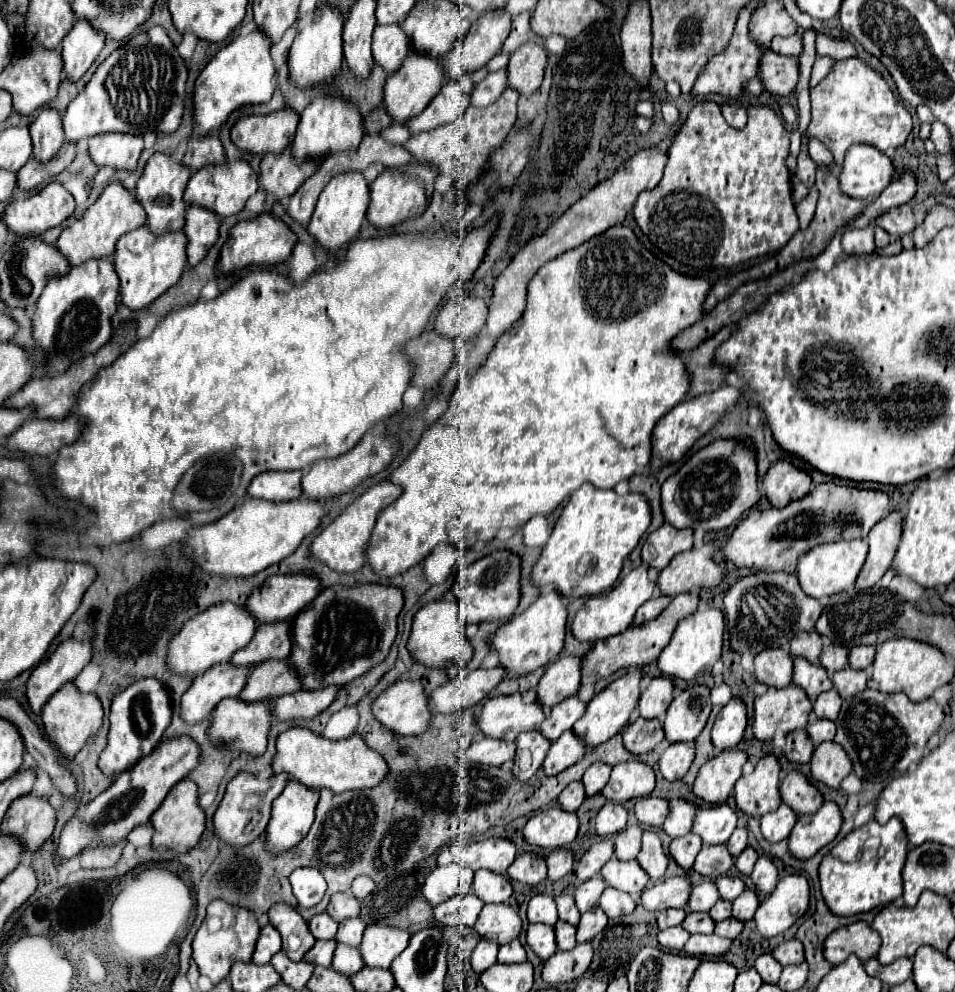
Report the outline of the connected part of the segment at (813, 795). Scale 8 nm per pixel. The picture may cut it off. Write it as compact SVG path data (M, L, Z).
M798 769L790 771L780 783L782 801L786 801L798 815L814 813L822 805L822 793L806 779L806 775Z

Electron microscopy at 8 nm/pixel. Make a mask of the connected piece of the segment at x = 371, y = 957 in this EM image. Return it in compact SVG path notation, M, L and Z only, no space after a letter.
M372 923L364 931L364 939L360 943L362 959L368 967L388 969L394 957L398 957L408 947L410 933L398 931L398 927L382 927Z

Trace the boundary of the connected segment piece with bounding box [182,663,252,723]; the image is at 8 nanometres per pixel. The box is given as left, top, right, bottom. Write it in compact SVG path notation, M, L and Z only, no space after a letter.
M220 663L196 675L192 687L182 695L182 719L198 723L210 715L210 711L224 697L238 697L238 691L246 685L246 675L252 667L238 667L234 663Z

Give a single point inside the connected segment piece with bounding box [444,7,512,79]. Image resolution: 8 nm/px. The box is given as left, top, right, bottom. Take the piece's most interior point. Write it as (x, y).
(486, 37)

